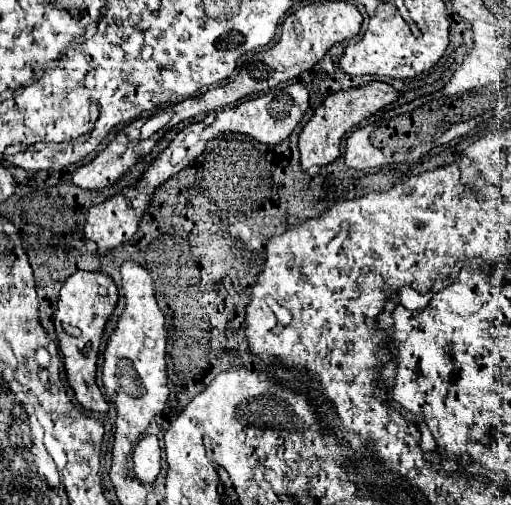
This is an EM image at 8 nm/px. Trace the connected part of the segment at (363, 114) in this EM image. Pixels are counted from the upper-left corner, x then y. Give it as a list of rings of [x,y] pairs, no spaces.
[[[373,81],[373,83],[367,83],[365,87],[357,87],[357,89],[349,89],[349,91],[339,91],[339,93],[333,93],[329,95],[323,105],[315,111],[315,115],[311,117],[311,121],[303,127],[301,135],[299,135],[299,151],[301,151],[301,167],[307,171],[309,167],[313,165],[329,165],[333,163],[341,151],[339,151],[339,145],[341,145],[341,139],[343,135],[359,125],[361,121],[365,121],[367,117],[371,117],[373,113],[377,113],[379,109],[387,107],[389,103],[397,101],[399,99],[399,93],[387,85],[387,83],[379,83],[379,81]]]

